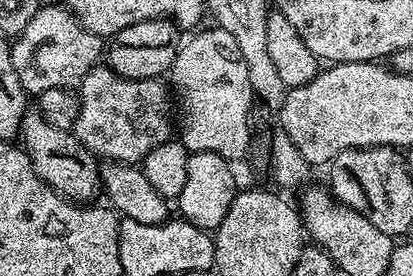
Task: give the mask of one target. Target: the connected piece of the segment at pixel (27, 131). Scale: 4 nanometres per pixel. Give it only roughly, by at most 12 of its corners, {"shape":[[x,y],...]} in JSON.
{"shape":[[37,108],[22,116],[20,145],[61,197],[90,203],[102,175],[71,130]]}

